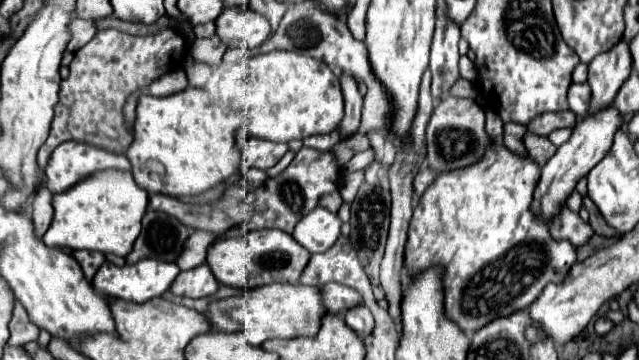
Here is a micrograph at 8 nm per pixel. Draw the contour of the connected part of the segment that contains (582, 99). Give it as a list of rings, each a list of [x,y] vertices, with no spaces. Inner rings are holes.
[[[573,84],[569,88],[569,108],[579,116],[587,116],[587,106],[591,102],[591,88],[585,84]]]

